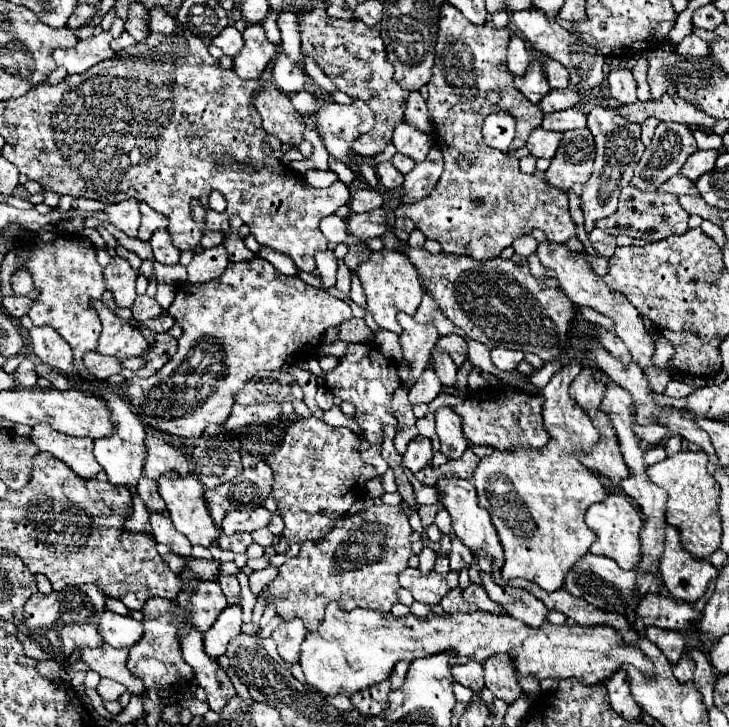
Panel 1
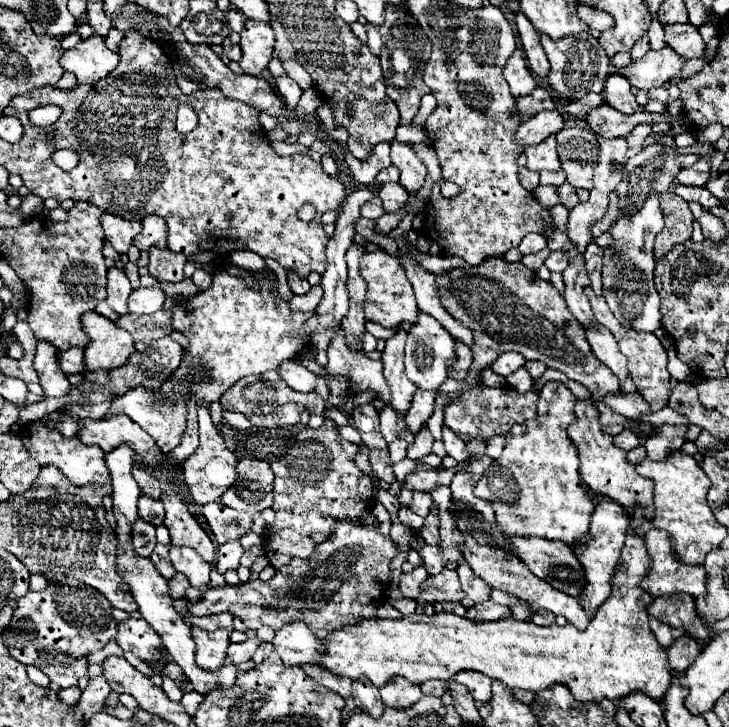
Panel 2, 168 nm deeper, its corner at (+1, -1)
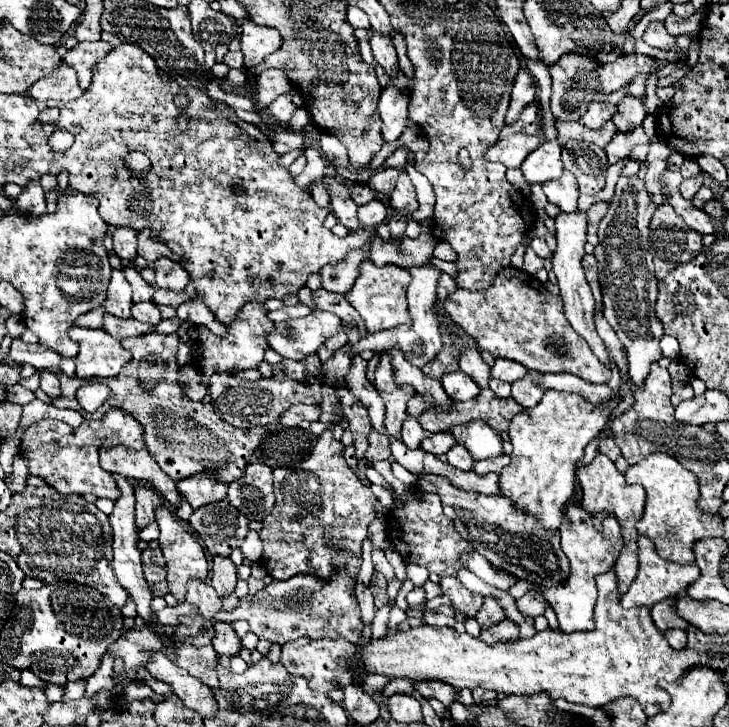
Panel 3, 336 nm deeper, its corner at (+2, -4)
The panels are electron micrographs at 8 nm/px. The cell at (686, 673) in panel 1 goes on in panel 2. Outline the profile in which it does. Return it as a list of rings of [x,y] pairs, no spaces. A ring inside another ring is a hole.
[[[683,635],[683,637],[675,639],[673,645],[667,649],[671,667],[677,669],[679,673],[683,673],[695,661],[695,657],[699,655],[699,651],[701,651],[701,647],[699,647],[699,643],[693,637]]]

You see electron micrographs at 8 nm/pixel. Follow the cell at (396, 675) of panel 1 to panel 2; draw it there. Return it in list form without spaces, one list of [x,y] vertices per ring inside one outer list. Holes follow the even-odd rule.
[[[397,677],[389,685],[381,687],[379,691],[381,691],[383,703],[391,709],[407,709],[407,707],[415,705],[415,701],[419,701],[419,697],[423,695],[419,685],[413,685],[401,677]]]

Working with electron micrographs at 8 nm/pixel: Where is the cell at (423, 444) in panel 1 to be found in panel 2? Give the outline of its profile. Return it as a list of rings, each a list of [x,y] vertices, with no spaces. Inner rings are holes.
[[[421,429],[415,435],[413,447],[407,449],[407,457],[411,457],[411,459],[423,459],[429,453],[433,453],[433,435],[431,435],[429,429]]]

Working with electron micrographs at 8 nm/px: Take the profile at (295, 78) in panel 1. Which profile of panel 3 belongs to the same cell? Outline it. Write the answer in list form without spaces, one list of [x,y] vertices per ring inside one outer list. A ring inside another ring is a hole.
[[[288,94],[278,96],[278,98],[268,106],[268,114],[270,114],[274,120],[278,120],[280,124],[288,124],[290,118],[292,118],[292,114],[294,114],[294,110],[296,110],[296,106],[294,106],[294,102],[292,102],[292,96],[288,96]]]

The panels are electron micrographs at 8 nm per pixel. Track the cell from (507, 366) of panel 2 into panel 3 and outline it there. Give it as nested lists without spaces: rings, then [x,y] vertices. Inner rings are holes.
[[[496,358],[496,364],[492,368],[492,378],[504,380],[504,382],[514,382],[526,374],[526,368],[514,360],[508,358]]]

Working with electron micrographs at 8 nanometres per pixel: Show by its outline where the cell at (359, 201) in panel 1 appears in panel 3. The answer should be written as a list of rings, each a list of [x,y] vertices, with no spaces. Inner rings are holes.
[[[372,200],[370,204],[364,204],[358,208],[358,218],[366,228],[376,228],[386,220],[386,216],[388,216],[386,206],[380,200]]]

